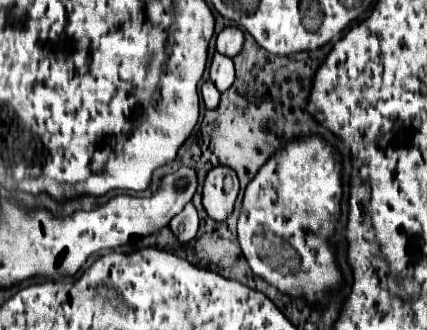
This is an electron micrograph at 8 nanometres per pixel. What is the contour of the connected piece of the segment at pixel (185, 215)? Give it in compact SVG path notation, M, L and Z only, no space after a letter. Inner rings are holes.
M187 202L185 208L169 222L169 226L179 236L181 242L193 240L197 234L197 228L199 228L199 214L197 214L197 208L193 206L193 202Z

